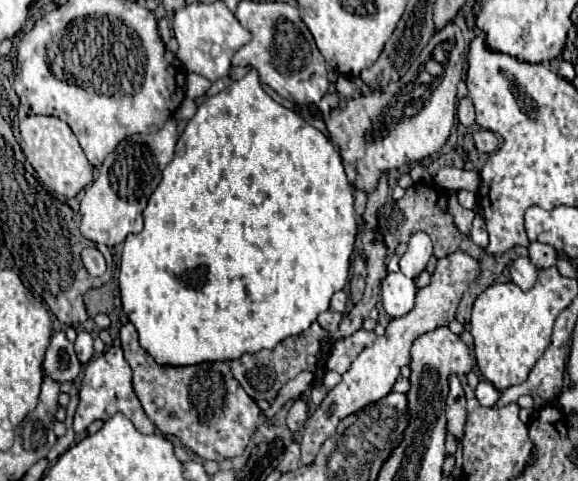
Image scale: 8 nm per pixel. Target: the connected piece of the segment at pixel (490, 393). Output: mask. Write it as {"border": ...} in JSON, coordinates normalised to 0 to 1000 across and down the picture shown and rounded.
{"border":[[[830,790],[827,807],[824,807],[824,827],[834,844],[855,844],[865,827],[865,815],[844,790]]]}

